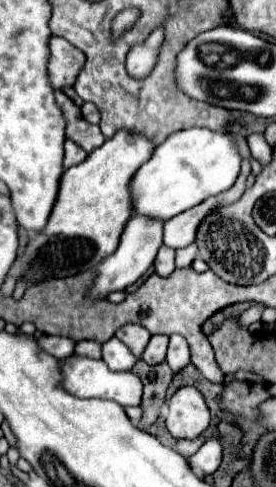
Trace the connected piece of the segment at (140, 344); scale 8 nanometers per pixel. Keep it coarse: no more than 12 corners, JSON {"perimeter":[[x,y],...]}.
{"perimeter":[[124,325],[116,337],[142,357],[150,333],[140,325]]}

